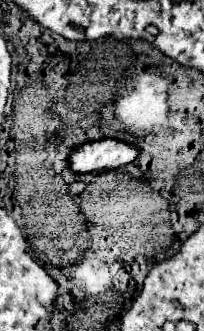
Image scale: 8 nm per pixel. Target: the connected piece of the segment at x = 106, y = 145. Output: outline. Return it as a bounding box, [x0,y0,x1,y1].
[70,139,140,173]

